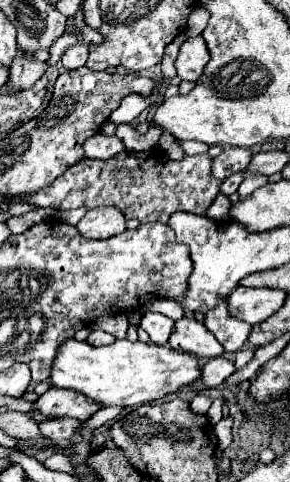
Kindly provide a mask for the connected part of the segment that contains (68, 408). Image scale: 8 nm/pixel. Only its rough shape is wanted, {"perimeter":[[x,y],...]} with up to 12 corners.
{"perimeter":[[50,388],[34,402],[46,418],[88,420],[100,406]]}

